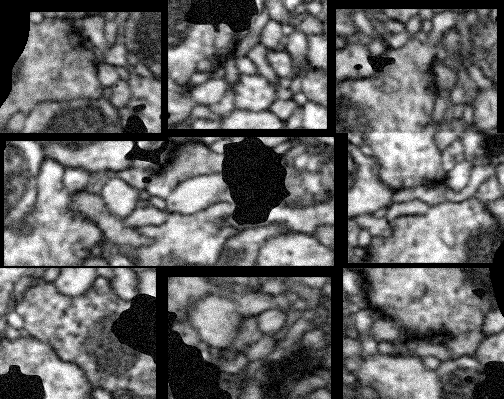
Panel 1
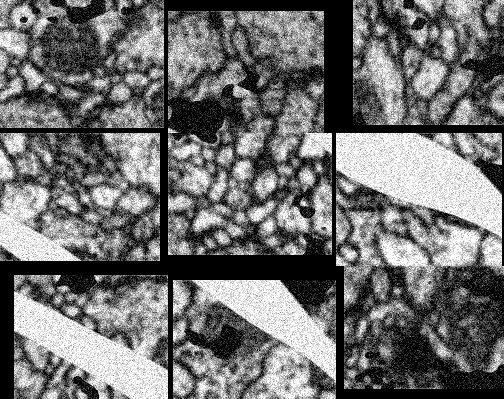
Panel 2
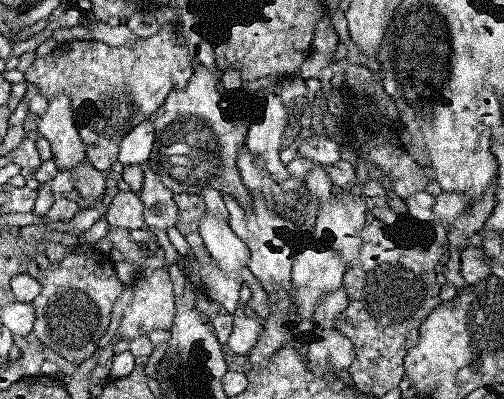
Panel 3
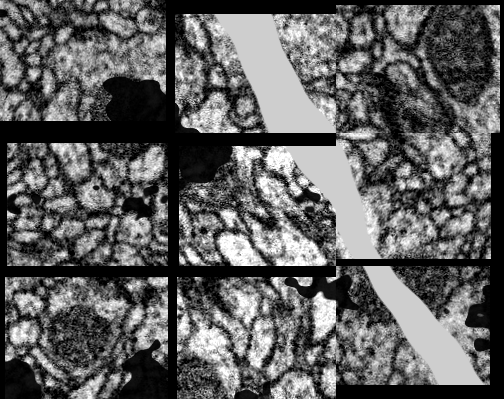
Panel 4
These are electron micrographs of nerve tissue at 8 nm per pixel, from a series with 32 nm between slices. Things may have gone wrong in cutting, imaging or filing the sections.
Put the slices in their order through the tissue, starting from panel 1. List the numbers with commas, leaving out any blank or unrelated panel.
1, 2, 3, 4

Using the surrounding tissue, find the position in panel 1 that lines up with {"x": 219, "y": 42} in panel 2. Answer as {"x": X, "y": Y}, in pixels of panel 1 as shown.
{"x": 410, "y": 185}

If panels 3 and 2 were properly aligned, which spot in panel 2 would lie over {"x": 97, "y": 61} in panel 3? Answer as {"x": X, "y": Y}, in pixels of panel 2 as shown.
{"x": 158, "y": 299}

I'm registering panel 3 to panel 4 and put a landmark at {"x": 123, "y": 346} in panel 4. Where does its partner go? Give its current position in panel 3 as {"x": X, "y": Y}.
{"x": 113, "y": 331}

